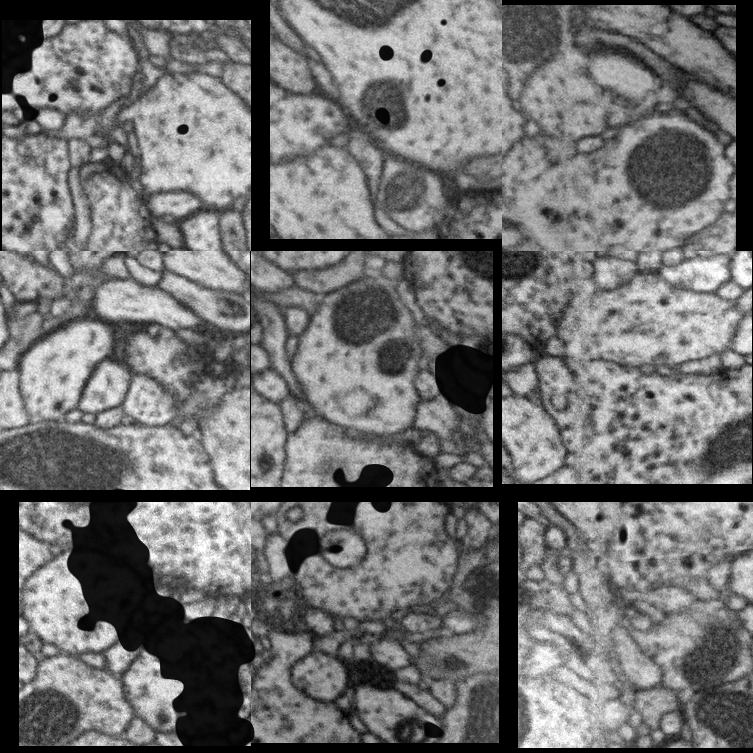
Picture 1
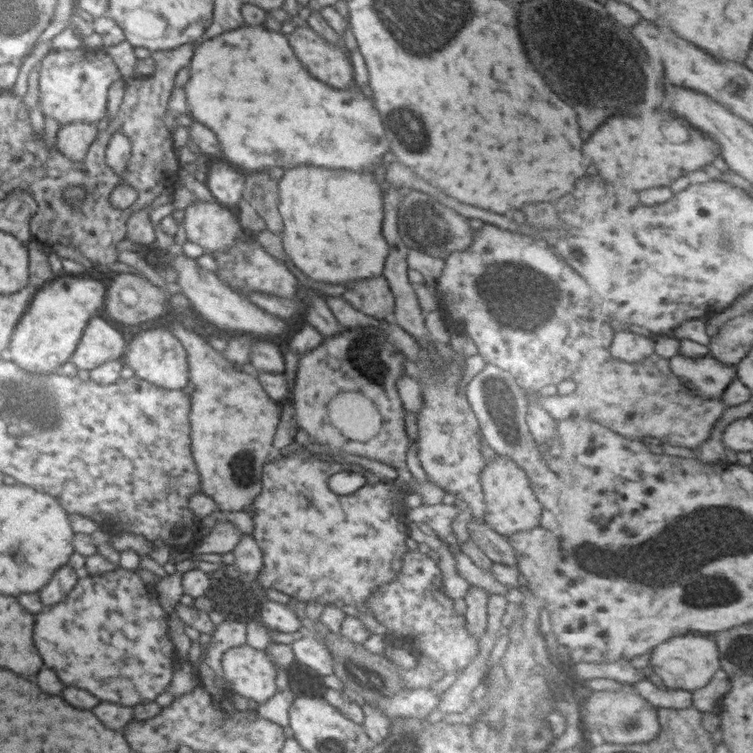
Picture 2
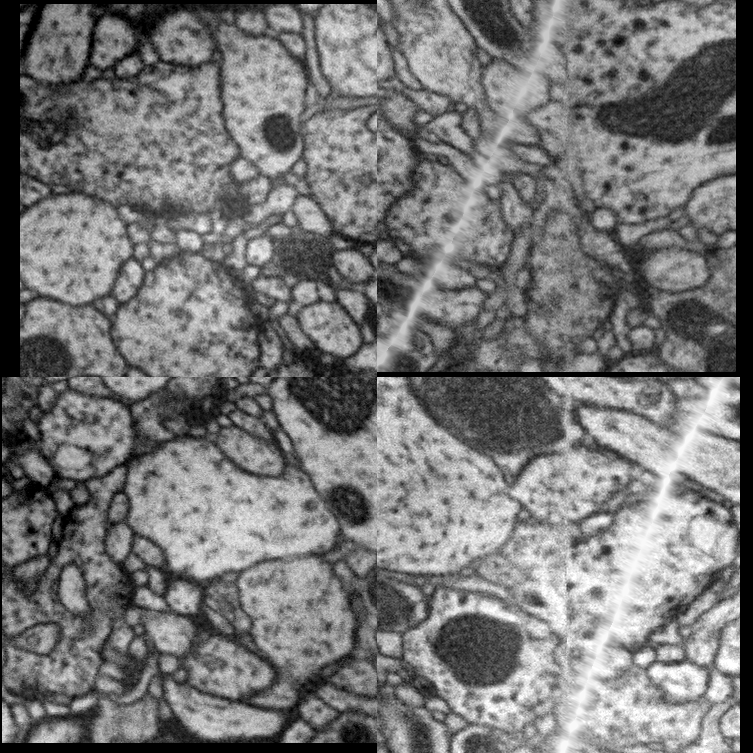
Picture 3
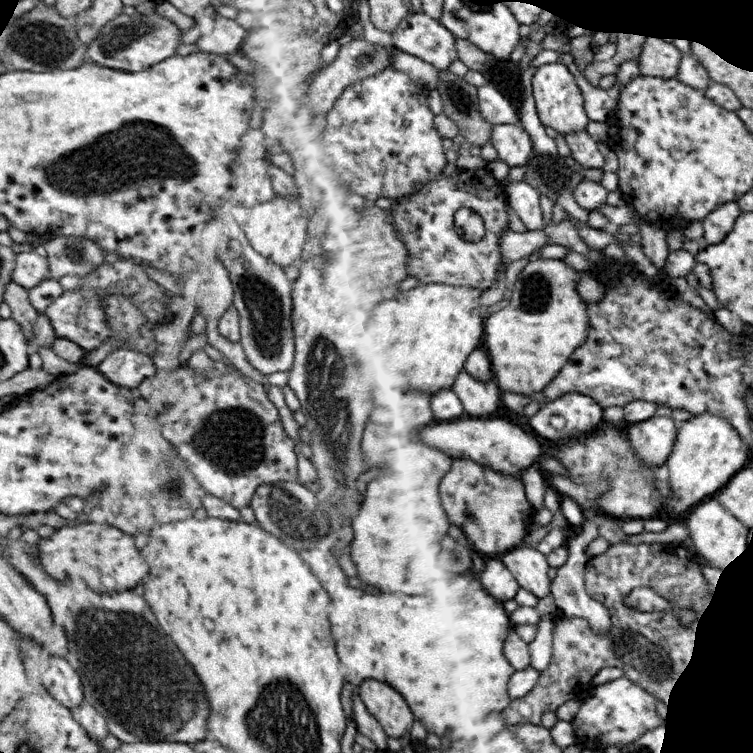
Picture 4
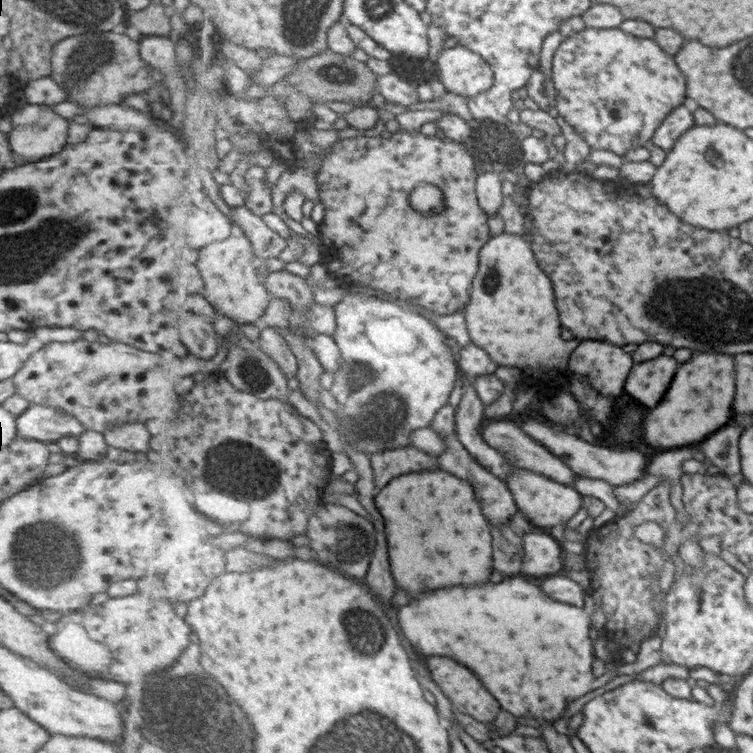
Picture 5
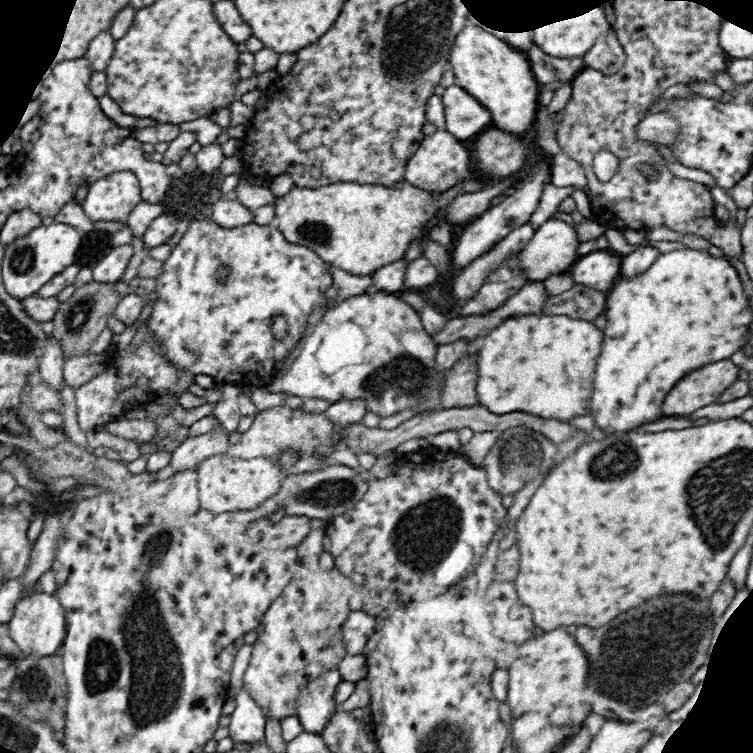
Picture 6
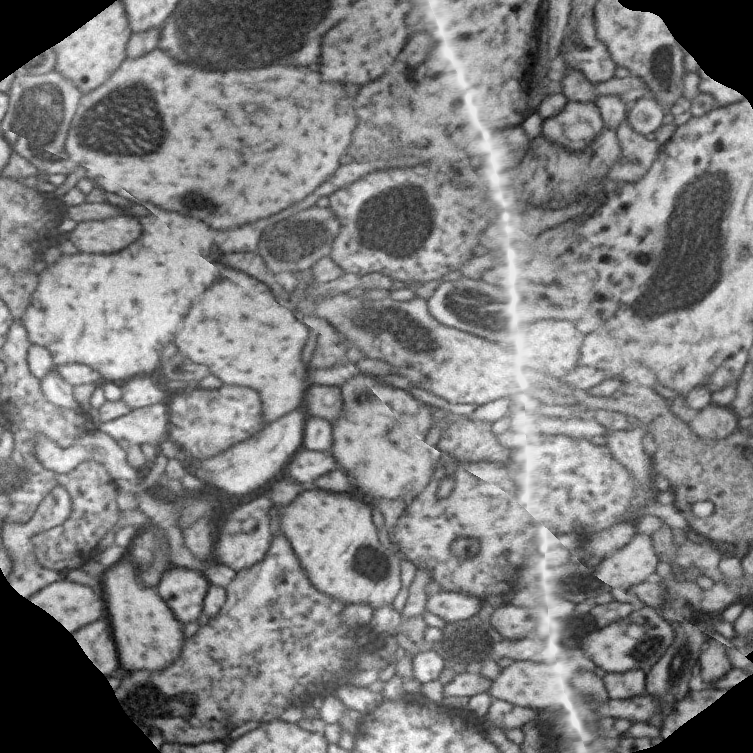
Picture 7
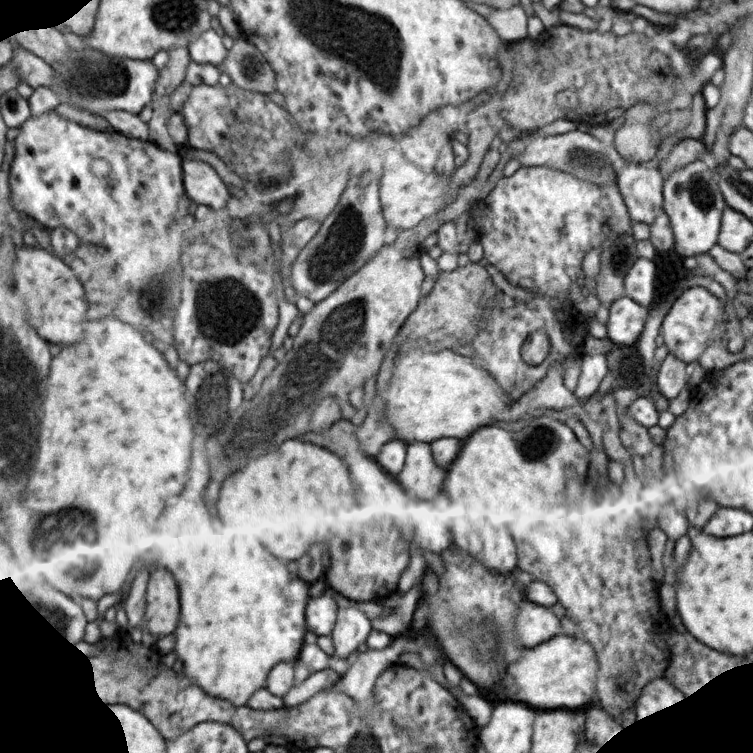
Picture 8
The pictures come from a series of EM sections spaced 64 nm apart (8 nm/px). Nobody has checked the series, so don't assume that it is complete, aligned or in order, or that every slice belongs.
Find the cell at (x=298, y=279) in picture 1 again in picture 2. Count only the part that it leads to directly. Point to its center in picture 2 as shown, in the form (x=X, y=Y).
(x=373, y=297)

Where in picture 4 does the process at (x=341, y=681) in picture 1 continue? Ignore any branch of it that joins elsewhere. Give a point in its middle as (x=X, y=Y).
(x=558, y=101)

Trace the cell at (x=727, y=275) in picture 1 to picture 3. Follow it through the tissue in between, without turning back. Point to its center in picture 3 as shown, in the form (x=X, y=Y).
(x=683, y=682)

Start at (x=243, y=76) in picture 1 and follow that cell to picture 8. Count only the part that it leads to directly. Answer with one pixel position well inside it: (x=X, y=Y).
(x=163, y=612)

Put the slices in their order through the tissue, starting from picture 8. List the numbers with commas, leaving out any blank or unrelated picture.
8, 4, 7, 3, 2, 6, 5, 1

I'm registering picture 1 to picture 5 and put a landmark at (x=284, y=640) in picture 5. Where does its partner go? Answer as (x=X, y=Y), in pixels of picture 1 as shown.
(x=460, y=92)

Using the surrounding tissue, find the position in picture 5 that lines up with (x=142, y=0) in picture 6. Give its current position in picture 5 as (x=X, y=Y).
(x=663, y=38)

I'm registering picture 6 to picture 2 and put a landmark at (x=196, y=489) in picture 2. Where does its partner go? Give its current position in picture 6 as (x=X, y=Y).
(x=302, y=177)

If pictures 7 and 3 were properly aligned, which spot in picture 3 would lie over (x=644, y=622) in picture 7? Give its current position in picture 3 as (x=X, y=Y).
(x=416, y=343)

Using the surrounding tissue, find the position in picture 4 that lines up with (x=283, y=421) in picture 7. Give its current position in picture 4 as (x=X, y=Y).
(x=450, y=443)

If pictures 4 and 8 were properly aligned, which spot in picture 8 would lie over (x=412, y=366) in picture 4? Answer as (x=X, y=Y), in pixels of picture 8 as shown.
(x=397, y=404)

